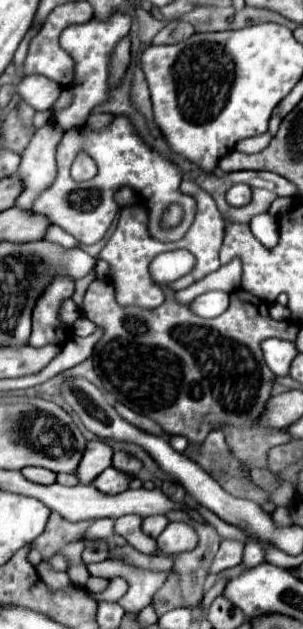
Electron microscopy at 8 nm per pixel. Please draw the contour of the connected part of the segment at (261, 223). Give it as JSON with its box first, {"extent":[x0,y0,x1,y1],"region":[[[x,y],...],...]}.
{"extent":[251,213,279,247],"region":[[[259,213],[251,219],[251,231],[253,235],[265,245],[265,247],[271,247],[277,243],[279,239],[279,233],[277,233],[277,223],[273,221],[273,217],[269,213]]]}

